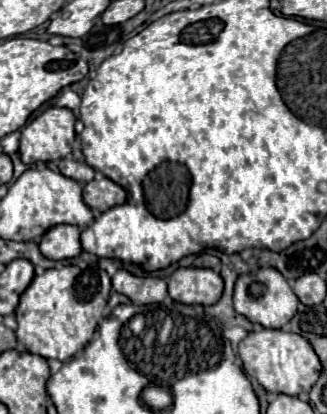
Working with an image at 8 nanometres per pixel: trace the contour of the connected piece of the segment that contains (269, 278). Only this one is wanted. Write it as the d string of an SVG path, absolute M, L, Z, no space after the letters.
M258 268L254 272L238 276L234 286L234 310L238 314L244 314L250 322L258 322L264 328L282 328L296 314L296 308L298 308L298 298L278 270Z

